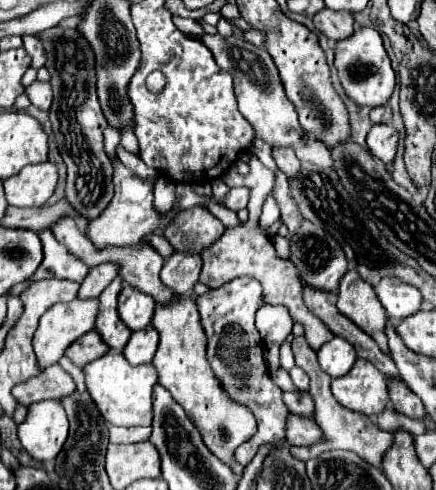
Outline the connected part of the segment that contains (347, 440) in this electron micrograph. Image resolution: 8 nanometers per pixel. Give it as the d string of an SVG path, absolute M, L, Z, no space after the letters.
M294 337L294 341L292 341L292 353L296 357L296 365L302 367L308 373L308 377L310 377L310 395L312 395L312 399L316 403L316 415L314 415L314 419L320 425L320 429L324 431L324 441L318 443L318 445L308 445L308 447L294 447L294 445L290 445L288 447L290 453L294 457L298 457L300 461L308 461L308 459L318 457L320 453L324 453L328 449L346 449L346 451L354 451L358 457L362 457L370 465L382 469L382 457L386 455L386 451L394 443L394 439L392 439L394 433L382 431L364 413L350 411L344 405L338 405L338 401L334 399L334 395L330 393L330 375L324 373L318 367L316 351L310 349L310 345L306 345L306 337Z

